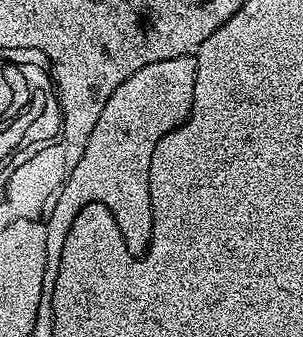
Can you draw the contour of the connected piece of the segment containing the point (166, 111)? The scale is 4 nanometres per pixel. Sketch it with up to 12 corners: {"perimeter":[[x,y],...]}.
{"perimeter":[[196,55],[135,70],[61,187],[147,224],[155,146],[191,114]]}

